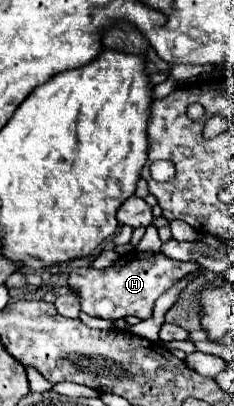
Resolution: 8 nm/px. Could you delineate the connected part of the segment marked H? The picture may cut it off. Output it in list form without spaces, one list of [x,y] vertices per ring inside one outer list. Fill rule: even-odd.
[[[130,253],[122,255],[112,267],[92,269],[78,267],[68,275],[68,285],[74,293],[78,293],[80,307],[86,315],[102,317],[102,319],[122,319],[122,317],[138,317],[150,319],[154,301],[166,293],[172,285],[182,281],[186,275],[198,271],[200,265],[196,261],[174,261],[162,253]]]

